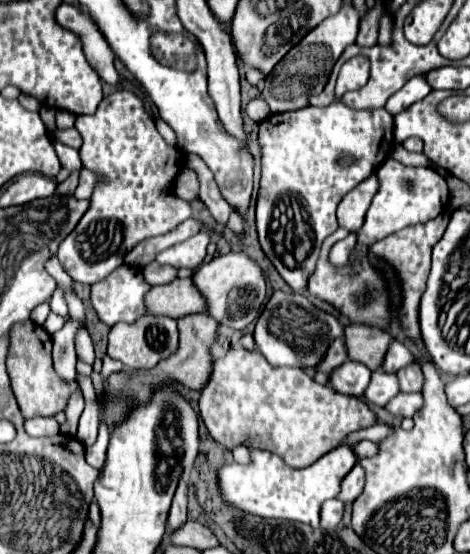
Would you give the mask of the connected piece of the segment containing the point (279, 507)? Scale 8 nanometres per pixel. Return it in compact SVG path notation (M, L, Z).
M337 446L333 448L333 452L321 456L315 464L301 470L287 466L277 454L265 450L249 448L249 454L249 464L231 462L217 470L221 500L225 500L225 504L229 504L231 508L237 508L253 516L303 522L311 528L319 526L323 502L337 498L337 492L341 492L341 480L351 472L351 468L357 462L357 456L353 454L351 446Z

